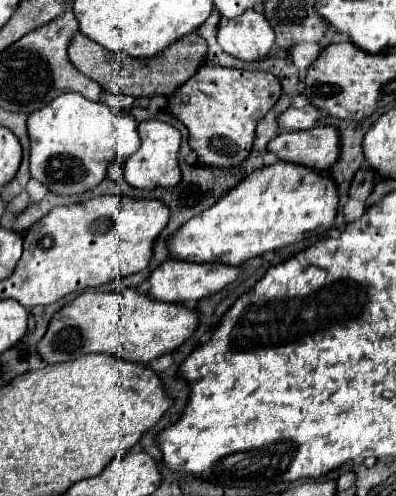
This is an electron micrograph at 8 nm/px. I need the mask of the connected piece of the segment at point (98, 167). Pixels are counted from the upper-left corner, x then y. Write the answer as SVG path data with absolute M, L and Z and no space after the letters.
M77 92L59 94L27 118L31 178L55 194L83 194L95 188L117 158L139 148L137 122L129 114L115 114L105 102L91 102Z

